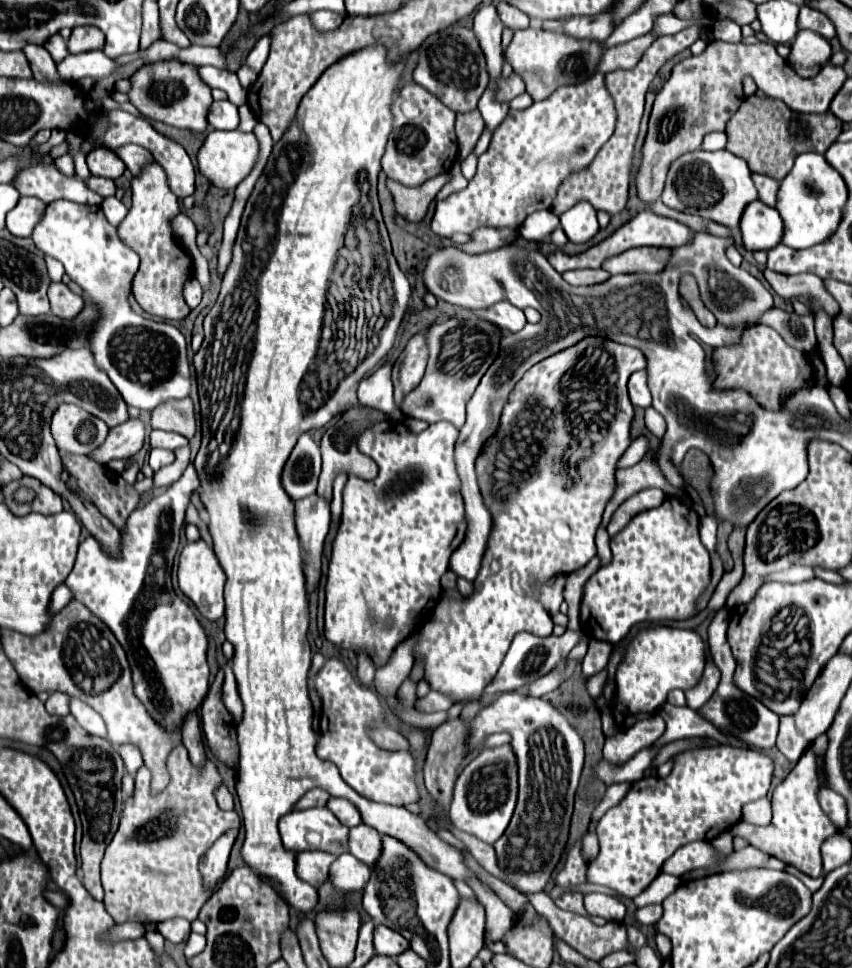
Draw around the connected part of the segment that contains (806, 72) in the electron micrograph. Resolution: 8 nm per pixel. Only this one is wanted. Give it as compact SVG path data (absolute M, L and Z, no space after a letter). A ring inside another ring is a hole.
M800 30L794 42L790 44L788 64L802 78L812 78L820 72L820 68L830 60L832 48L826 38L812 30Z

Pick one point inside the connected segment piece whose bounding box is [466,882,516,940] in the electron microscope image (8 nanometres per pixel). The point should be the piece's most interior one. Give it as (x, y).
(499, 917)

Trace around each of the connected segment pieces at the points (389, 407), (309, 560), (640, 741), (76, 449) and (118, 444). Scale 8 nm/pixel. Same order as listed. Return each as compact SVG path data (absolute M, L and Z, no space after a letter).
M392 362L384 364L382 368L376 368L368 378L364 378L358 388L358 400L362 406L376 408L384 414L398 418L398 412L394 406L394 396L392 396L390 372L392 372Z
M312 494L296 502L294 516L296 516L296 532L302 546L304 576L308 582L308 596L310 596L320 580L320 556L330 526L330 504L318 494Z
M654 714L652 720L640 720L632 728L606 738L604 758L608 758L608 762L626 762L636 750L652 746L664 734L664 728L666 724L660 714Z
M62 404L52 416L52 436L60 452L66 454L88 454L96 446L92 444L80 444L76 438L78 426L88 418L90 414L74 404Z
M130 418L128 422L110 428L104 444L100 444L92 454L88 454L88 458L92 458L94 462L100 462L104 466L110 460L132 458L146 440L146 434L148 434L146 428L148 426L136 418Z

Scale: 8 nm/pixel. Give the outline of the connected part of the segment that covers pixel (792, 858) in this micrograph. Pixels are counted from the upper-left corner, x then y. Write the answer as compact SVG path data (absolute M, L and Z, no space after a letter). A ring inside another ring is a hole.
M812 750L804 752L804 756L798 760L798 764L792 768L792 772L782 780L772 794L772 822L768 826L752 826L738 822L732 828L734 836L744 838L750 846L780 858L788 866L794 866L796 870L818 878L822 874L822 858L820 858L820 846L822 842L836 832L836 826L830 822L830 818L822 812L816 792L820 788L818 780L818 764Z

